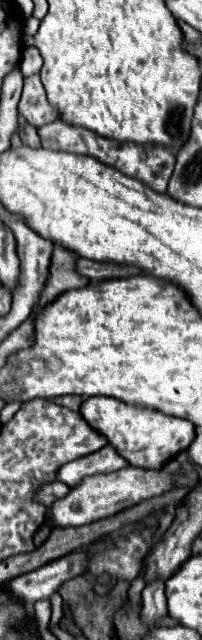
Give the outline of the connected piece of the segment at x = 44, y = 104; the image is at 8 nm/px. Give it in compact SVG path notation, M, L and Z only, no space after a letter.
M39 74L25 78L23 96L19 100L19 114L25 116L25 120L37 128L59 118L59 110L55 106L51 106L51 102L47 100Z

